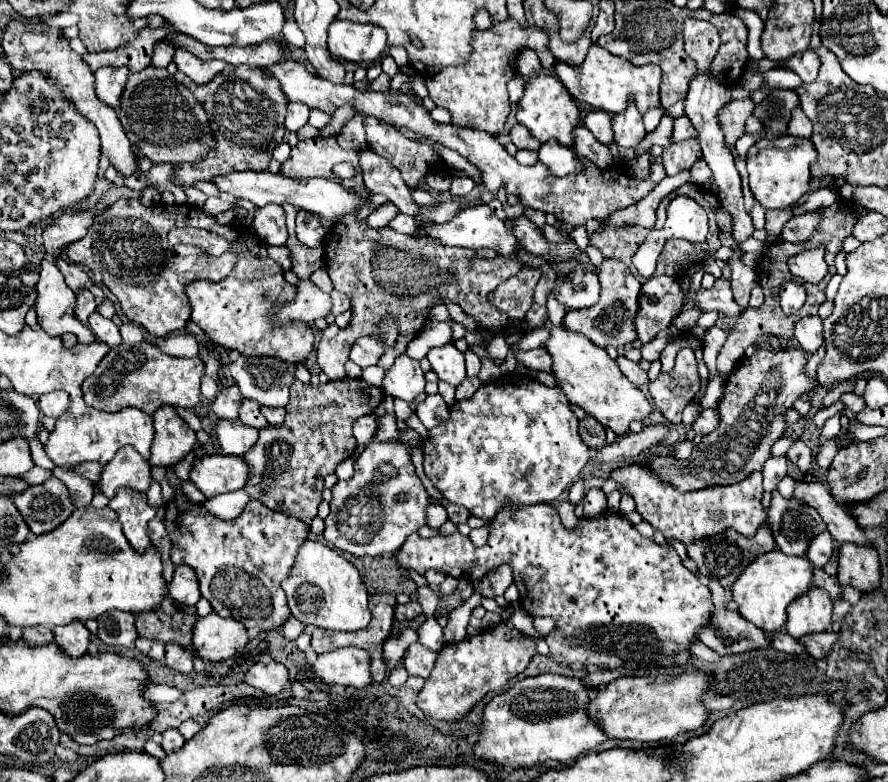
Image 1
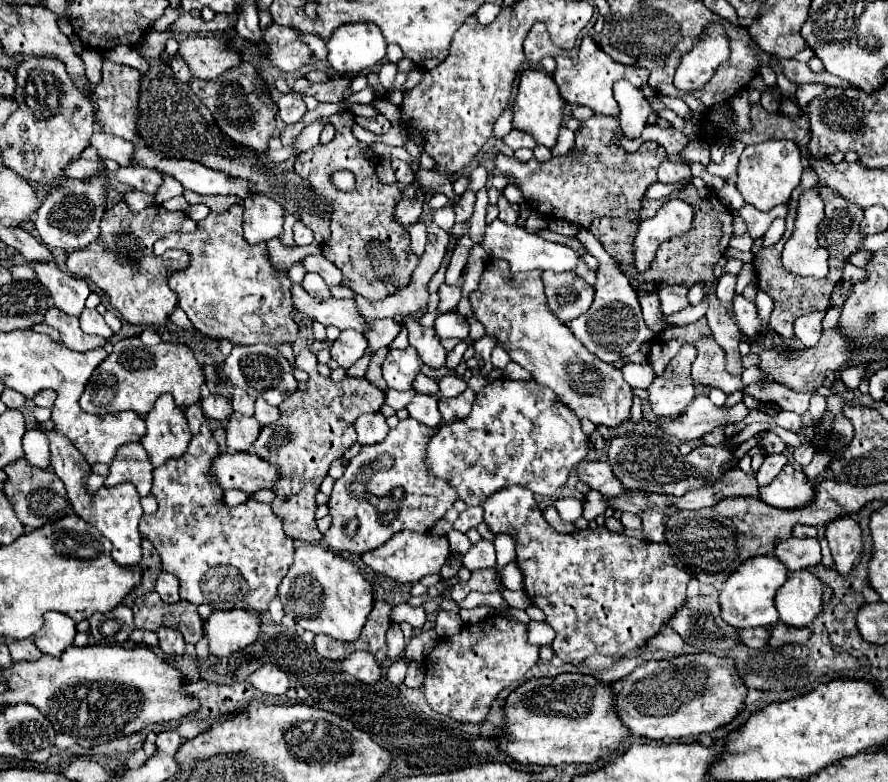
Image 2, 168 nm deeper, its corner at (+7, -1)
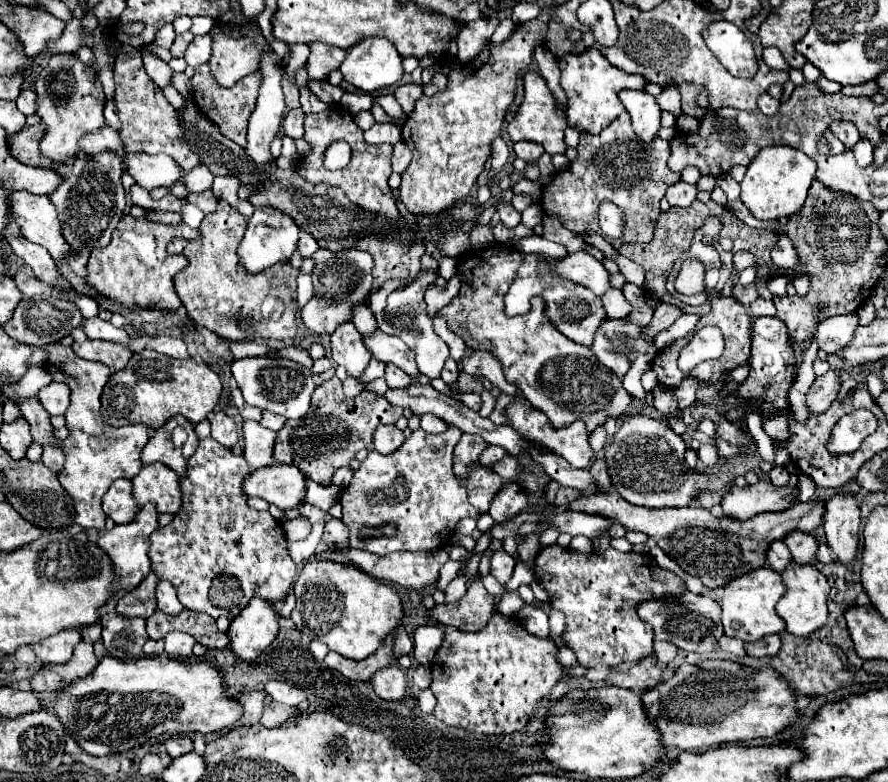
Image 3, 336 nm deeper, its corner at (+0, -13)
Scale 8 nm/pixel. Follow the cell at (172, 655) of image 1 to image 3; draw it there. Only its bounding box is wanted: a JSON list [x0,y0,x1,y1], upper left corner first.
[165,631,195,659]

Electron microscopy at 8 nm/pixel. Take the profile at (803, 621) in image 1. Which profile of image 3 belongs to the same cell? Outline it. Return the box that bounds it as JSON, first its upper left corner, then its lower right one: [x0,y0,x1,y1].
[777,561,829,637]

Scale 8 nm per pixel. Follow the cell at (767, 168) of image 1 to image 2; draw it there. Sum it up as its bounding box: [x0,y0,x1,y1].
[738,141,802,211]

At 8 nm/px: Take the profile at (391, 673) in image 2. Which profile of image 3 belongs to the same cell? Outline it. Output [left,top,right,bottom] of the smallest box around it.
[413,665,431,689]

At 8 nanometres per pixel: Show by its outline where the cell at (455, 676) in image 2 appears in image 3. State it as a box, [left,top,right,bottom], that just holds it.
[429,613,567,735]

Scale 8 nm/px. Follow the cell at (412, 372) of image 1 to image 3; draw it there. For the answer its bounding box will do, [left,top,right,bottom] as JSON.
[385,363,411,387]

